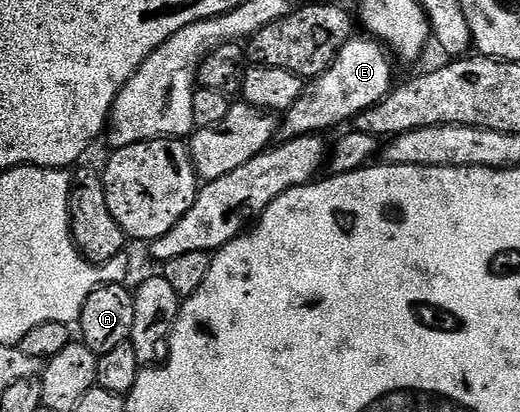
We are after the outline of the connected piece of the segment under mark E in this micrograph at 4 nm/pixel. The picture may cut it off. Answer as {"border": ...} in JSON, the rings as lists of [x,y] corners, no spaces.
{"border":[[[351,37],[340,49],[332,65],[328,65],[324,73],[320,73],[303,86],[300,101],[296,101],[296,105],[292,105],[292,109],[288,109],[281,116],[280,135],[283,140],[305,135],[322,135],[332,130],[333,127],[340,126],[341,123],[349,124],[360,113],[364,113],[364,109],[372,109],[372,105],[376,105],[395,86],[394,67],[390,64],[391,52],[379,40],[373,37],[365,38]]]}

